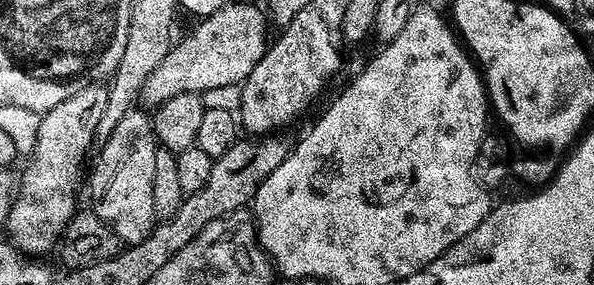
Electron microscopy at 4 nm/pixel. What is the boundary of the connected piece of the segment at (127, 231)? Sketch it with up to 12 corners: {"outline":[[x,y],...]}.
{"outline":[[127,112],[90,168],[94,213],[120,244],[145,241],[153,119]]}

